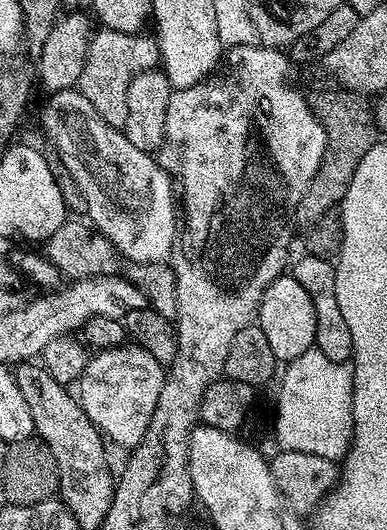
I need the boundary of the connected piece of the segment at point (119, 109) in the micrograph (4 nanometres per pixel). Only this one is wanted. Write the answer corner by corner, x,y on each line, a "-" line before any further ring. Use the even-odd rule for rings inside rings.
100,30
91,37
88,57
80,75
78,91
83,95
103,124
113,130
123,129
128,114
126,98
137,73
151,72
161,63
157,41
145,34
117,34
111,30

